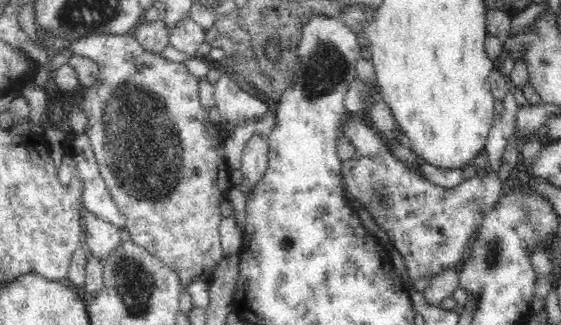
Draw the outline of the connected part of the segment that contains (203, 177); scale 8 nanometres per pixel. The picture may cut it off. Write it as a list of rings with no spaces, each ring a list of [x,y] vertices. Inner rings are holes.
[[[93,31],[77,37],[70,42],[70,50],[75,55],[88,57],[92,59],[100,68],[96,83],[91,87],[84,89],[84,98],[80,107],[87,116],[86,134],[95,158],[99,165],[101,178],[107,185],[107,190],[112,196],[115,206],[121,210],[121,213],[126,218],[125,229],[131,236],[131,241],[135,244],[144,247],[144,250],[155,257],[158,257],[175,275],[179,276],[179,281],[182,287],[187,287],[195,281],[210,281],[213,277],[218,265],[225,259],[225,252],[221,247],[220,226],[224,219],[221,214],[220,205],[228,199],[228,193],[233,187],[230,181],[229,168],[225,161],[224,142],[225,138],[220,134],[219,124],[212,123],[209,120],[209,109],[203,108],[199,102],[199,79],[193,76],[187,70],[184,63],[171,62],[160,53],[149,53],[145,51],[141,44],[134,38],[133,34],[115,34],[106,33],[103,31]]]

